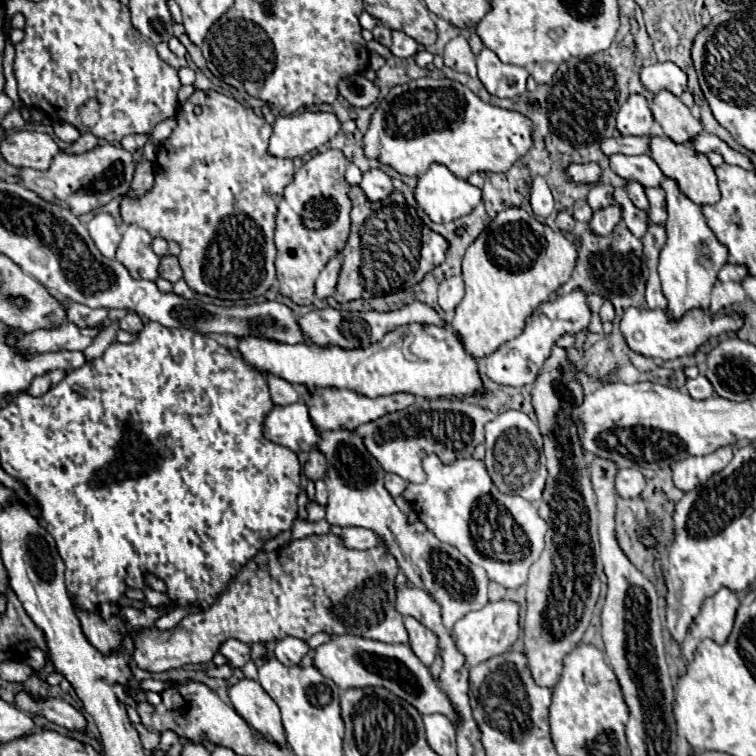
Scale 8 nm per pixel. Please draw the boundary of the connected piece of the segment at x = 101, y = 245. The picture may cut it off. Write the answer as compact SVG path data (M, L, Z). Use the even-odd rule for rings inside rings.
M106 212L96 214L96 216L88 222L88 232L90 232L94 244L98 246L98 250L100 250L106 258L112 260L112 258L114 258L114 252L116 252L116 248L118 248L118 244L120 244L120 238L122 238L122 234L120 234L114 218L112 218L110 214L106 214Z

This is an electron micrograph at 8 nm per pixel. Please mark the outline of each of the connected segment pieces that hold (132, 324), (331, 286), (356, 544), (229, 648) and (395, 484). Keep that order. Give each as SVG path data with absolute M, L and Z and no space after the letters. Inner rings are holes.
M128 312L128 314L120 320L120 328L126 330L126 332L138 334L138 332L144 328L144 324L142 324L142 320L140 320L140 316L138 316L136 312Z
M332 258L324 270L320 272L320 276L316 278L316 296L318 298L330 298L334 296L336 292L336 280L338 280L338 274L340 274L340 266L342 266L342 260L340 258Z
M344 528L342 542L344 542L344 546L348 546L352 550L368 550L372 546L382 544L380 536L368 528Z
M228 640L222 644L220 654L224 654L234 668L242 668L250 660L250 646L238 640Z
M386 474L386 478L384 478L384 486L386 486L386 490L388 490L392 496L400 496L400 494L406 490L408 482L406 482L404 478L396 476L396 474Z

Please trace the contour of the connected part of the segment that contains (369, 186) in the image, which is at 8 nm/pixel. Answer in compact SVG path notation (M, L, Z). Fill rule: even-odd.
M372 168L372 170L364 172L360 188L372 202L388 198L388 194L392 194L392 190L394 190L390 176L384 174L380 168Z

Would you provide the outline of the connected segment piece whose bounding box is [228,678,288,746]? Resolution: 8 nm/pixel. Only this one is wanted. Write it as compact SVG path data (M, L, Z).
M242 678L228 688L228 700L254 730L262 732L270 742L288 746L280 722L280 708L258 682Z

